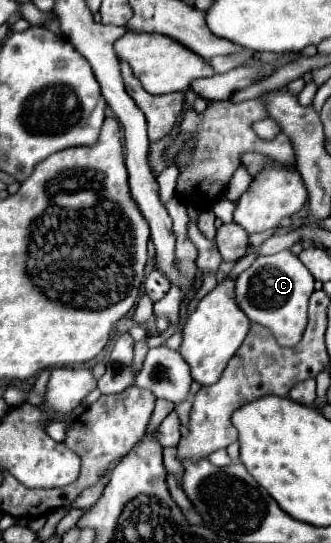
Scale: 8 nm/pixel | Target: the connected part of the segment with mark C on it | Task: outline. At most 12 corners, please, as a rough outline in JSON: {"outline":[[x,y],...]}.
{"outline":[[285,249],[237,277],[235,301],[279,345],[307,327],[315,279]]}

